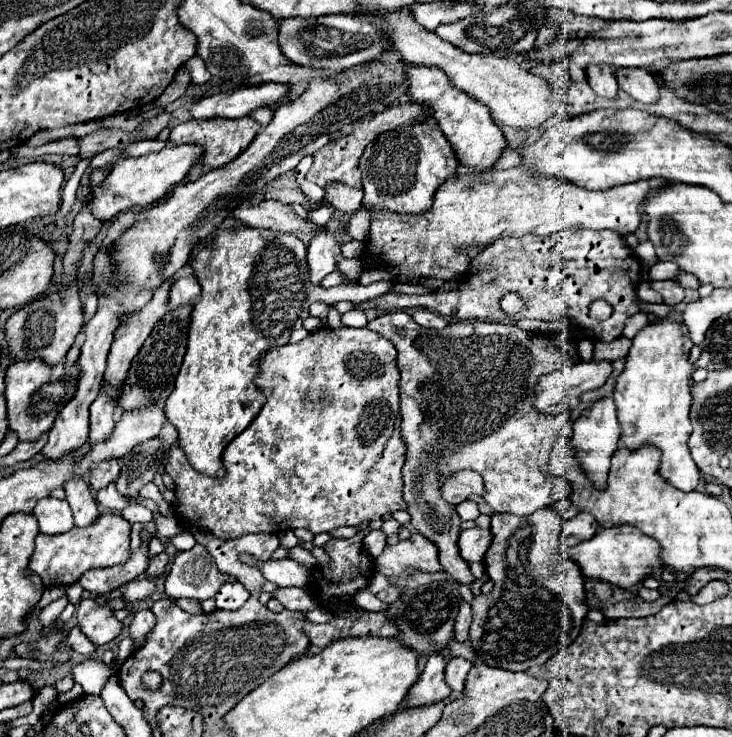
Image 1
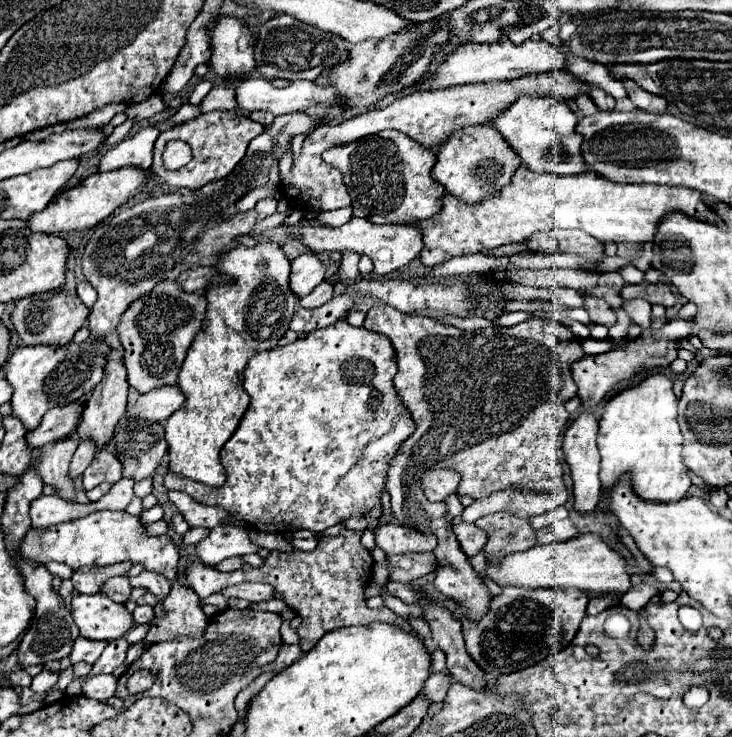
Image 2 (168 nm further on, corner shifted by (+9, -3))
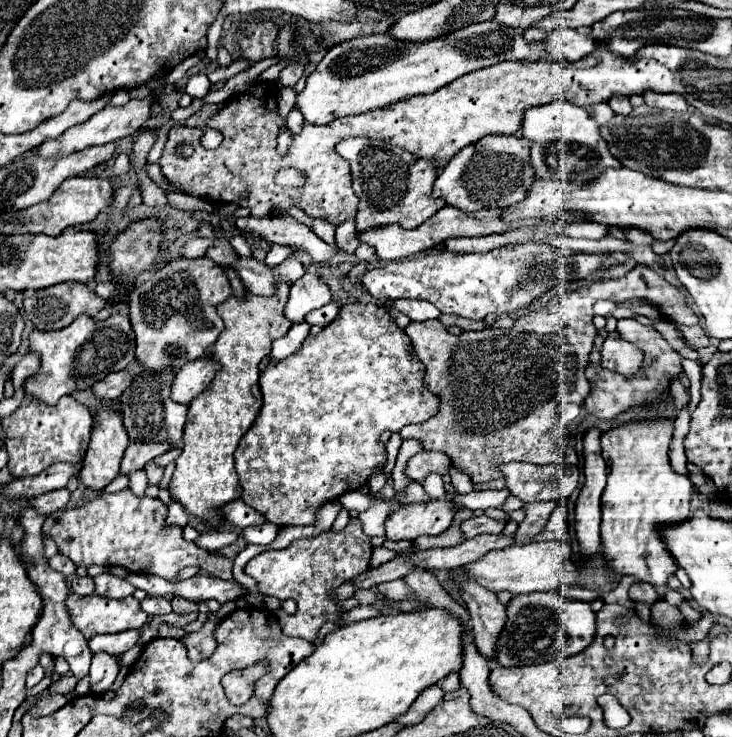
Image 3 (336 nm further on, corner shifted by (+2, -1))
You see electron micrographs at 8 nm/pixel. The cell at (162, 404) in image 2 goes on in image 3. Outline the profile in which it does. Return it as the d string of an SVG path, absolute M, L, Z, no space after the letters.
M204 356L198 362L190 362L190 366L184 366L172 380L170 398L178 404L190 404L214 378L218 366Z

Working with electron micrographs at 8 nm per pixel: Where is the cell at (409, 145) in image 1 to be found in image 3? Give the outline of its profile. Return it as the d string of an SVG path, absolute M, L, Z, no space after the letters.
M346 138L336 144L336 152L352 168L352 188L358 196L356 230L362 232L372 226L386 226L398 222L404 228L418 228L440 208L446 206L442 198L432 198L432 184L438 176L434 160L420 158L400 146L386 144L374 138Z

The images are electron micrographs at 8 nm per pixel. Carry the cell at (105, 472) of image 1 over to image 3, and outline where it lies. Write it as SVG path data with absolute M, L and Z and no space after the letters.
M130 444L124 452L124 458L122 458L122 464L120 464L120 474L132 474L136 470L142 470L146 462L150 462L152 458L164 454L170 446L166 444Z

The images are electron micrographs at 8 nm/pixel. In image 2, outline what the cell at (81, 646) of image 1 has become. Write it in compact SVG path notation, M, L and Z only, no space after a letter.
M77 638L73 644L73 652L71 652L71 662L87 662L87 664L95 664L95 660L101 656L103 648L109 642L95 642L95 640L87 640L87 638Z

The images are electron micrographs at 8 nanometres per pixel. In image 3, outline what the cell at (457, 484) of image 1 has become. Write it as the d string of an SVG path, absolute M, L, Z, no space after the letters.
M418 452L416 456L412 456L406 464L406 474L418 482L418 484L424 484L426 476L436 472L440 476L446 476L448 474L448 468L450 468L450 458L446 458L444 454L426 454L426 452Z

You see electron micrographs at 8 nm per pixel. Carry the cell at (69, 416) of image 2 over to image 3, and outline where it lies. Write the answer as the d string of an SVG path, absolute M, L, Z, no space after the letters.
M134 366L134 370L120 370L120 372L108 374L102 382L92 386L92 392L100 400L114 400L114 398L118 398L126 390L126 386L130 386L132 378L136 374L140 374L140 372L142 372L142 366Z

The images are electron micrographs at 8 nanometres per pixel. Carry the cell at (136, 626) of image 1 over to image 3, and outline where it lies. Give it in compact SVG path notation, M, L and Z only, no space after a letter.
M148 596L140 602L142 610L148 614L148 616L162 616L162 614L168 614L172 612L172 606L170 606L170 600L166 598L154 598L154 596Z

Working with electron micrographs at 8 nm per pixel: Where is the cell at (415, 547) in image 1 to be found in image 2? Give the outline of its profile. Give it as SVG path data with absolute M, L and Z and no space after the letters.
M395 522L375 528L375 542L385 554L407 554L407 552L433 552L437 546L435 534L425 534Z

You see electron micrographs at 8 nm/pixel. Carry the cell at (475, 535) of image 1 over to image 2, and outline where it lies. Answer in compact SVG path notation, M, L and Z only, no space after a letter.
M459 522L453 526L453 530L457 534L457 540L459 540L463 552L467 552L467 556L475 556L487 544L487 534L481 528L477 528L475 524Z

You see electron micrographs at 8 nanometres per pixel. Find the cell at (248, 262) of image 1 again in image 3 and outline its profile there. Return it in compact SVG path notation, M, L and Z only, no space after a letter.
M280 280L276 282L276 292L272 296L230 296L226 302L216 306L220 318L224 320L224 330L210 348L208 356L214 358L220 368L210 386L188 406L184 446L176 460L176 470L168 488L174 500L200 520L212 522L212 526L218 526L222 520L216 510L222 504L240 498L232 454L262 408L262 394L258 392L258 364L270 354L272 342L292 328L292 322L284 316L286 302L288 284Z

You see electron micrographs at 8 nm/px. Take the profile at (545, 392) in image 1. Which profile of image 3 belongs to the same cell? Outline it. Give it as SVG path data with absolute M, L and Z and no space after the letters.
M620 320L616 330L622 330L622 336L628 338L628 342L632 342L634 346L638 346L644 352L644 362L642 362L640 370L632 376L624 376L614 370L602 368L600 364L588 364L586 376L590 382L590 394L584 400L584 408L602 420L612 420L616 414L628 410L630 406L644 402L646 398L660 398L664 392L668 392L670 378L674 378L682 372L682 364L680 364L682 356L652 326L642 326L636 320Z

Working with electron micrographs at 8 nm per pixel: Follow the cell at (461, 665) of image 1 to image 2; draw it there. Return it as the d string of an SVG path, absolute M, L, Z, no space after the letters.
M431 674L419 694L427 696L435 704L435 702L439 702L439 700L445 698L449 686L451 686L451 678L449 676L445 676L445 674Z

